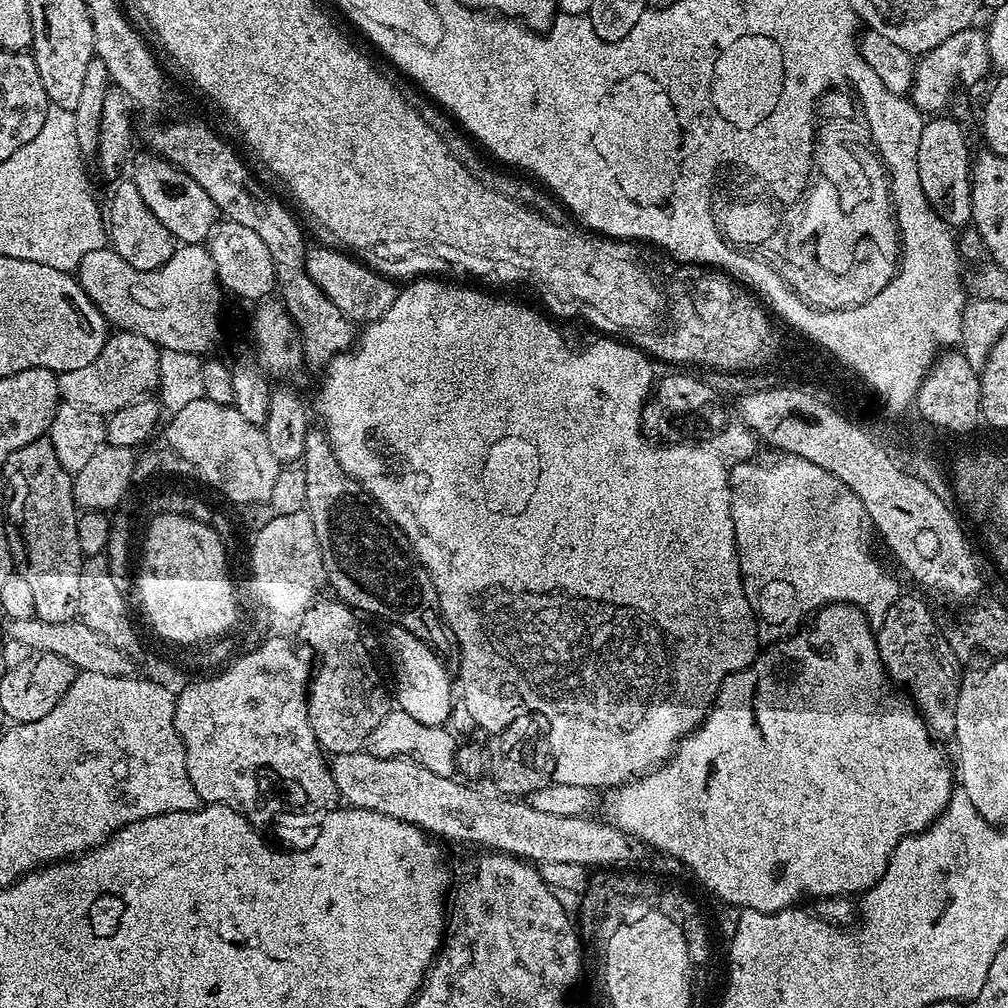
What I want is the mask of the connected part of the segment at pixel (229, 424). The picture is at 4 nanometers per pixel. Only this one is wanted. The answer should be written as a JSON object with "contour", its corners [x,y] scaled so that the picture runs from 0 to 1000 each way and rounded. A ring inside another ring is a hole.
{"contour":[[[203,395],[188,400],[170,416],[163,437],[174,451],[191,460],[194,472],[211,480],[234,502],[266,498],[280,462],[268,447],[259,422],[244,419],[231,402],[216,402]]]}

